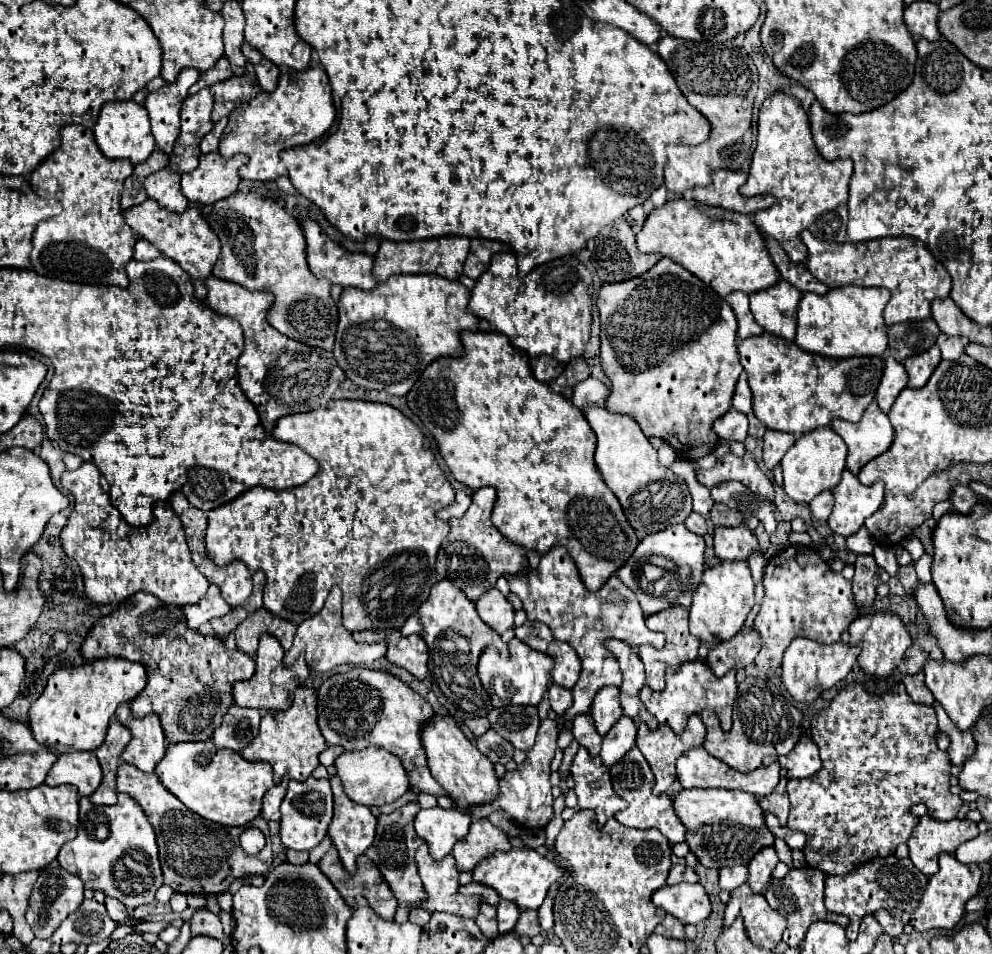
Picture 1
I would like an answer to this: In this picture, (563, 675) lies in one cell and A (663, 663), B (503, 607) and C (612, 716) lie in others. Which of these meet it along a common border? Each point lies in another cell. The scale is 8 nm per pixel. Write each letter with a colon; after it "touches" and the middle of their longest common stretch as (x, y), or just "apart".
A: apart
B: apart
C: apart

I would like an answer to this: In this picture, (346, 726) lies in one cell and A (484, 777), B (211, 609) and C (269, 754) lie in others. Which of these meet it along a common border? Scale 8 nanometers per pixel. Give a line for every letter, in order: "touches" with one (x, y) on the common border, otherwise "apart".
A: touches (426, 758)
B: apart
C: touches (316, 718)

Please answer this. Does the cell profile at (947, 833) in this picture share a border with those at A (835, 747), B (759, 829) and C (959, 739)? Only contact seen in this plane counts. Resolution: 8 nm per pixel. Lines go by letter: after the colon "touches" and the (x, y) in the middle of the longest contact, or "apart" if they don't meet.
A: touches (940, 820)
B: apart
C: apart

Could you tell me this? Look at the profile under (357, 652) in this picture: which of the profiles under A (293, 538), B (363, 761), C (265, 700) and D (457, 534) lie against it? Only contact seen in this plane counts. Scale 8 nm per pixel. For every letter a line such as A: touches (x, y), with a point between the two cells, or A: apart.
A: touches (340, 605)
B: apart
C: touches (306, 662)
D: apart

